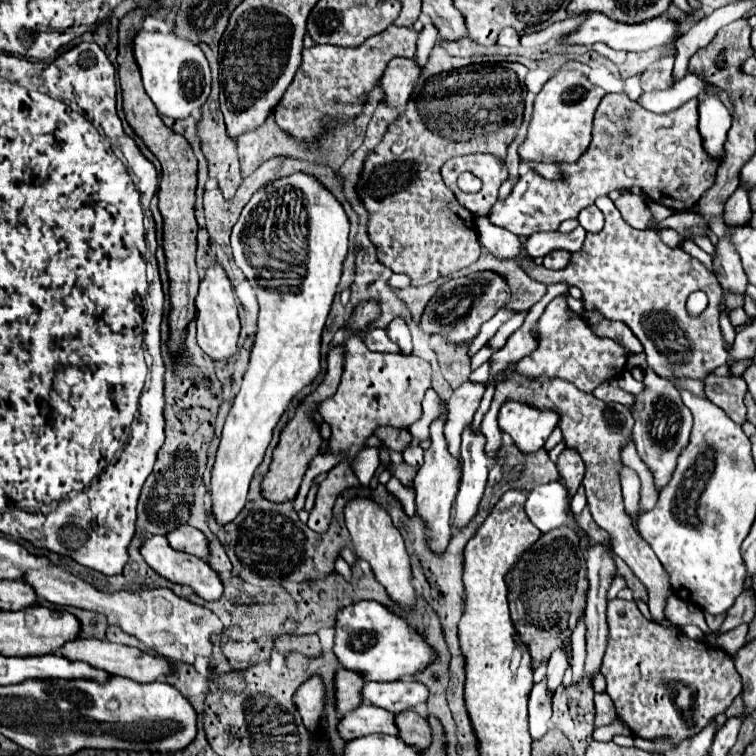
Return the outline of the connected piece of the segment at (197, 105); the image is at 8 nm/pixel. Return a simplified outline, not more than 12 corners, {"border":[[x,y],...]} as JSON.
{"border":[[138,32],[134,56],[162,116],[188,118],[210,94],[202,50]]}

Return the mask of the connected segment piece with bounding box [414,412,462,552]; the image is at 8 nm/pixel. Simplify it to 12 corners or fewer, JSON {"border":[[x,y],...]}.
{"border":[[446,412],[430,424],[418,468],[416,512],[428,546],[444,552],[462,466],[444,440]]}

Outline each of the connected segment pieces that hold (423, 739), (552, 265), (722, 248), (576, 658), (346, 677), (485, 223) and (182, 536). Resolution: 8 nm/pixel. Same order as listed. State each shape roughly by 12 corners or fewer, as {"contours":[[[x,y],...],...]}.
{"contours":[[[408,710],[396,714],[400,738],[426,750],[432,728],[426,718]],[[550,252],[542,258],[542,266],[560,270],[568,264],[570,254]],[[728,238],[714,258],[722,288],[742,294],[748,278]],[[584,617],[572,635],[572,683],[584,675],[586,657]],[[344,668],[336,672],[340,714],[352,712],[360,700],[364,678]],[[486,216],[476,220],[480,244],[498,258],[516,258],[516,234],[496,228]],[[188,524],[170,532],[168,542],[180,552],[208,558],[210,542]]]}

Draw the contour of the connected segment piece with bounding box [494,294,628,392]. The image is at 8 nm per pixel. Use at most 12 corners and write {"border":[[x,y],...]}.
{"border":[[556,296],[538,320],[538,348],[498,372],[552,376],[592,392],[628,352],[596,336]]}

